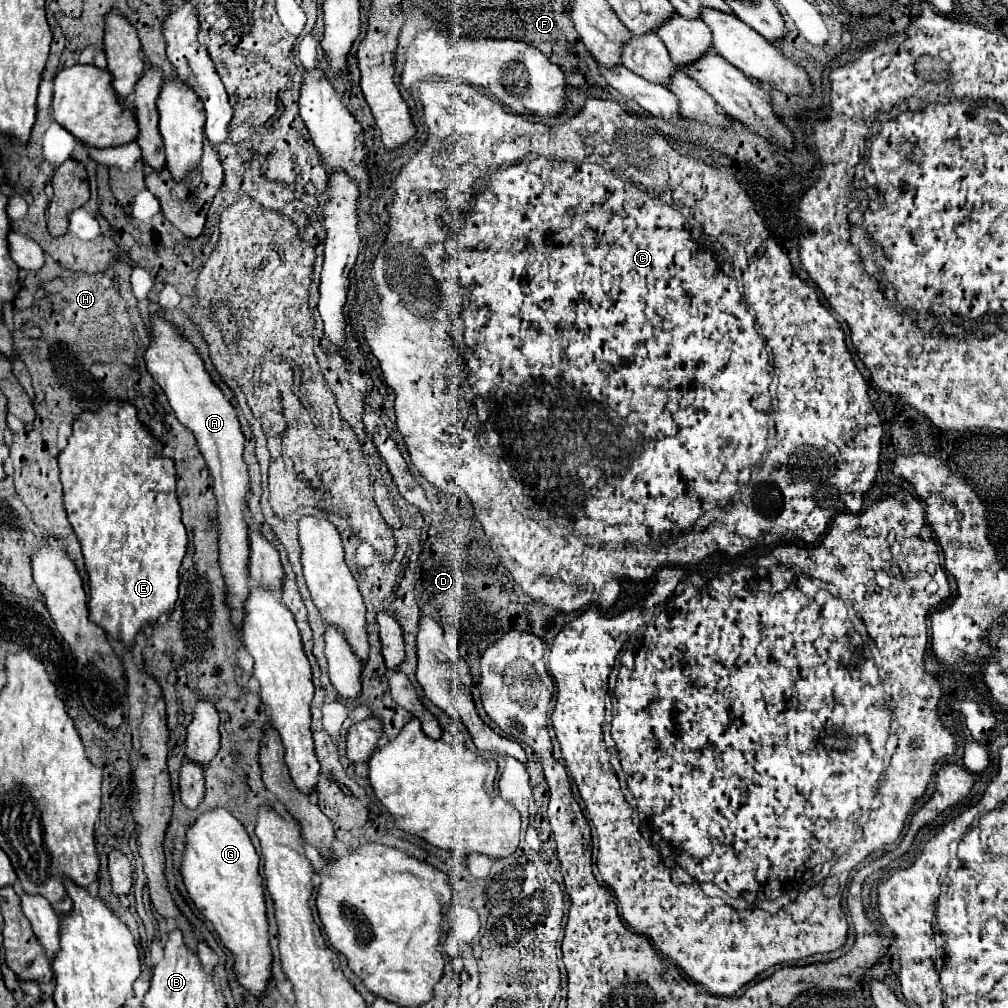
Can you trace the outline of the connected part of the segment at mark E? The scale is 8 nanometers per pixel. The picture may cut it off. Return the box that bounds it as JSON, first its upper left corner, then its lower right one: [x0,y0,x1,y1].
[59,401,187,645]

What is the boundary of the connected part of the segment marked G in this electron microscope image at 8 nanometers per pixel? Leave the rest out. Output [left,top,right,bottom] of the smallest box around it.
[181,809,273,997]

